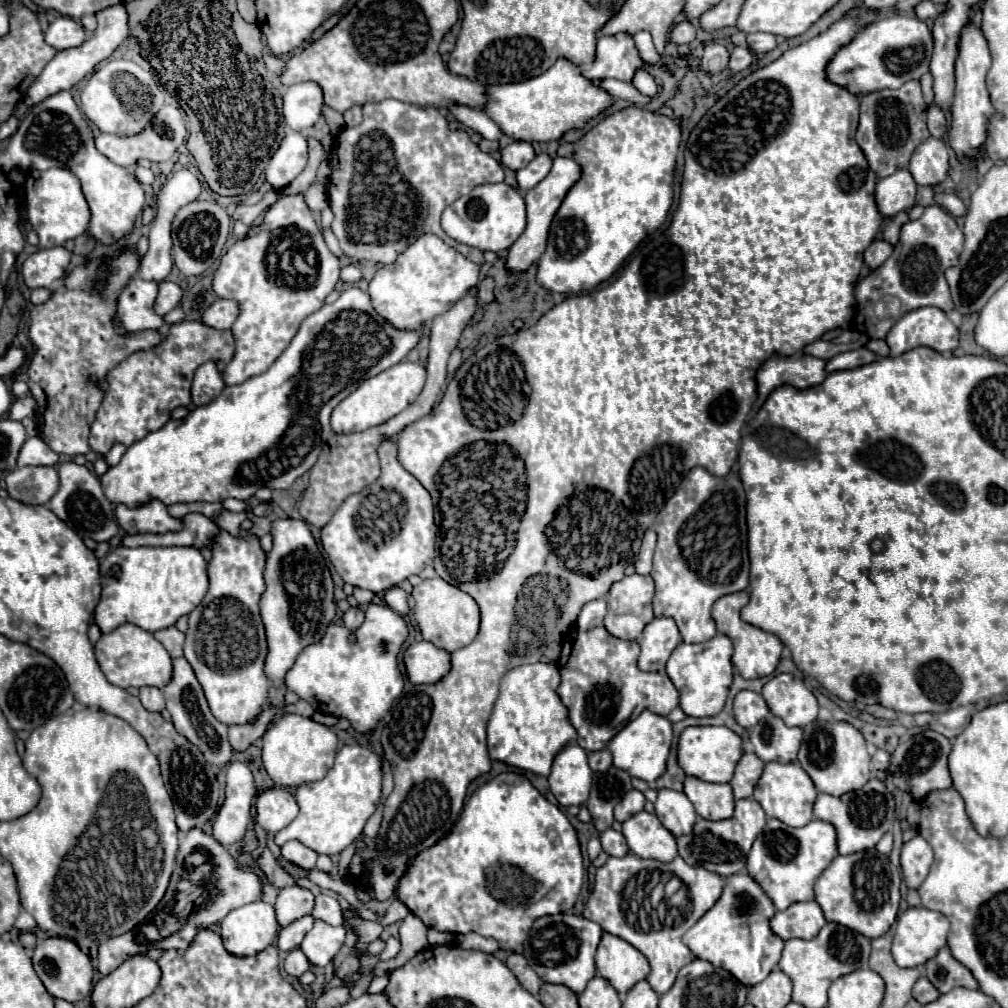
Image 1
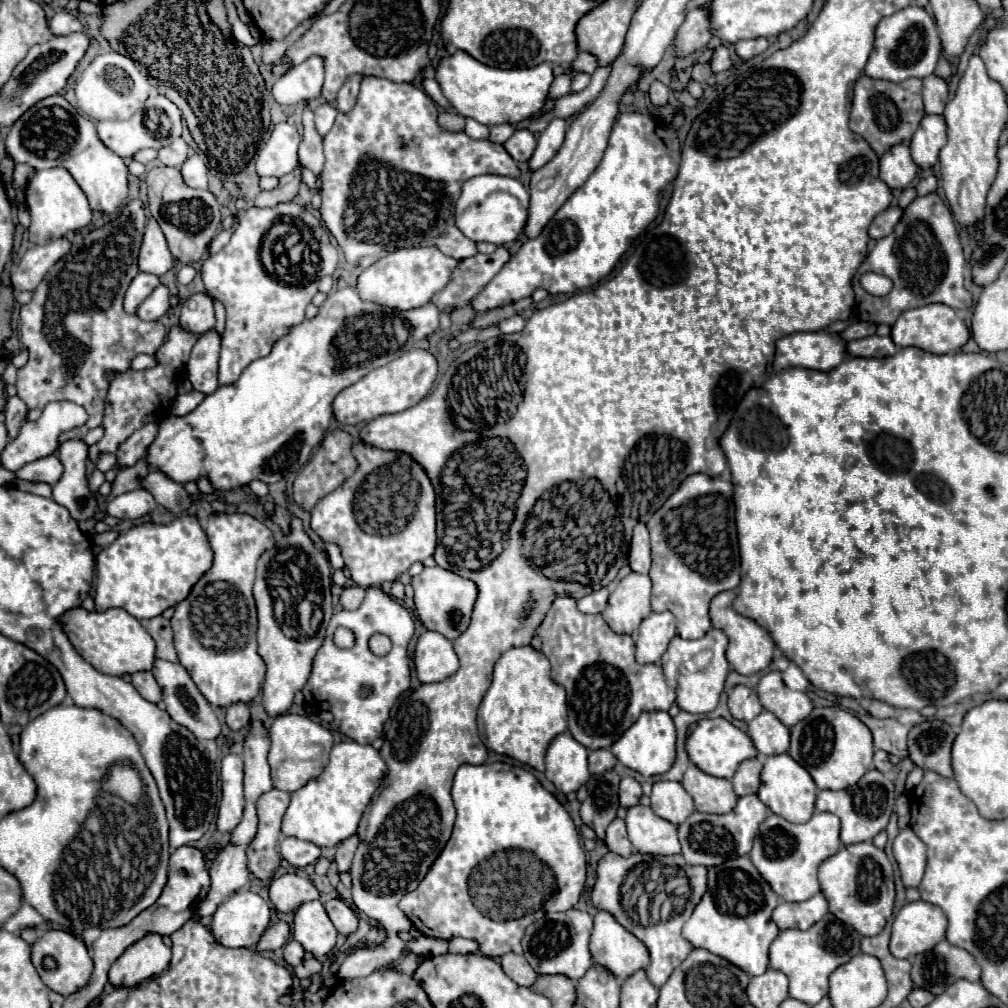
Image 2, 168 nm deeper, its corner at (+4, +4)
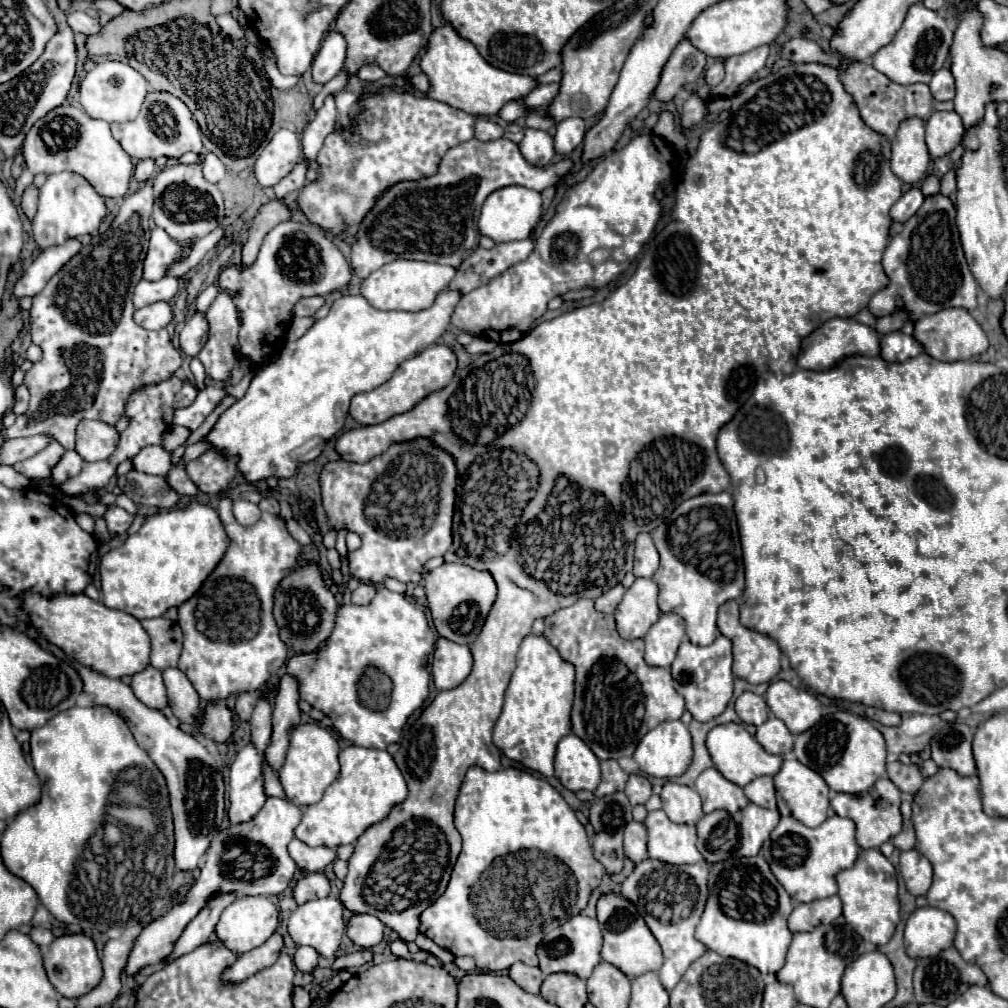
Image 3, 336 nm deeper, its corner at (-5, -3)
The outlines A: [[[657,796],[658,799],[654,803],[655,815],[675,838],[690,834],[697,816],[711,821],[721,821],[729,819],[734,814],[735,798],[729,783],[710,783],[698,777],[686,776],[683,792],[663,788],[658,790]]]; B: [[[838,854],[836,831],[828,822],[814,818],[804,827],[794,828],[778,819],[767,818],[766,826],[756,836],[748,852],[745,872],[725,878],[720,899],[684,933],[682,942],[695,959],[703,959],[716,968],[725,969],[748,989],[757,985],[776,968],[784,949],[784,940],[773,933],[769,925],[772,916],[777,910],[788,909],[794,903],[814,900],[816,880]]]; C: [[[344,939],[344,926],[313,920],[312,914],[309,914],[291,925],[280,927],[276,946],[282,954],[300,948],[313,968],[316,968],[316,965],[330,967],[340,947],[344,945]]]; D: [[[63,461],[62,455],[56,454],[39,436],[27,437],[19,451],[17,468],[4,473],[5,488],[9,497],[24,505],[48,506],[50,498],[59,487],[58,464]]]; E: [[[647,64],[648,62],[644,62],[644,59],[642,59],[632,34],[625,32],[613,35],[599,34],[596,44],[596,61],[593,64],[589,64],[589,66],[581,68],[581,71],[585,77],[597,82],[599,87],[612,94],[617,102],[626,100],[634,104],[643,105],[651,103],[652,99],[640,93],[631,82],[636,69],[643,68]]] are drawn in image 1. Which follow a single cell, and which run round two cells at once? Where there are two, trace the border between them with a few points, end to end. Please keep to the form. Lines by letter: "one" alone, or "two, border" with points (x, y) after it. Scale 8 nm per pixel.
A: two, border (683, 792), (691, 804), (697, 815)
B: two, border (745, 872), (759, 886), (776, 910)
C: two, border (314, 920), (311, 928), (303, 936), (299, 947)
D: two, border (56, 466), (25, 465), (17, 467)
E: two, border (598, 83), (606, 77), (613, 77), (630, 83)

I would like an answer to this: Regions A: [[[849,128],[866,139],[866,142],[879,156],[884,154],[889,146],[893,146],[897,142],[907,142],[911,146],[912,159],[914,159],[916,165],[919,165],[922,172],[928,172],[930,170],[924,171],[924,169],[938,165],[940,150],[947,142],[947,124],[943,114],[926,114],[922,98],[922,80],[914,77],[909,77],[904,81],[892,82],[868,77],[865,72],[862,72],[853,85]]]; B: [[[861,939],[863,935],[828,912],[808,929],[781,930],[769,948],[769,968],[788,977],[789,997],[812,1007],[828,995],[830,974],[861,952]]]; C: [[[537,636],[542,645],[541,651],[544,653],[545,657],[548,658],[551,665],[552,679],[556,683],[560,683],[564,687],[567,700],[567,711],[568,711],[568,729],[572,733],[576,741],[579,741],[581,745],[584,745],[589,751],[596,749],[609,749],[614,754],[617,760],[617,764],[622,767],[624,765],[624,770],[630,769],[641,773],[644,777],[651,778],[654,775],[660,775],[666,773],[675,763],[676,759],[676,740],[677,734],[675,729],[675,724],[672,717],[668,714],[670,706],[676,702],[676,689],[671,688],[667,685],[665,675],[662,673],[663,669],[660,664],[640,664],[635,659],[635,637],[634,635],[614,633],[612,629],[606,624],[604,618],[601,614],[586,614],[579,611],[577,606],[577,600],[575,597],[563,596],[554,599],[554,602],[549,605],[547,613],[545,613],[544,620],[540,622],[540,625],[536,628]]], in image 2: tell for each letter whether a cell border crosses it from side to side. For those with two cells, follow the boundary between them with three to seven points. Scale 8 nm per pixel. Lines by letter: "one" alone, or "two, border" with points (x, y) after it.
A: two, border (927, 114), (919, 121), (911, 139), (907, 142)
B: one
C: two, border (667, 712), (665, 710), (643, 712), (611, 745), (611, 749)

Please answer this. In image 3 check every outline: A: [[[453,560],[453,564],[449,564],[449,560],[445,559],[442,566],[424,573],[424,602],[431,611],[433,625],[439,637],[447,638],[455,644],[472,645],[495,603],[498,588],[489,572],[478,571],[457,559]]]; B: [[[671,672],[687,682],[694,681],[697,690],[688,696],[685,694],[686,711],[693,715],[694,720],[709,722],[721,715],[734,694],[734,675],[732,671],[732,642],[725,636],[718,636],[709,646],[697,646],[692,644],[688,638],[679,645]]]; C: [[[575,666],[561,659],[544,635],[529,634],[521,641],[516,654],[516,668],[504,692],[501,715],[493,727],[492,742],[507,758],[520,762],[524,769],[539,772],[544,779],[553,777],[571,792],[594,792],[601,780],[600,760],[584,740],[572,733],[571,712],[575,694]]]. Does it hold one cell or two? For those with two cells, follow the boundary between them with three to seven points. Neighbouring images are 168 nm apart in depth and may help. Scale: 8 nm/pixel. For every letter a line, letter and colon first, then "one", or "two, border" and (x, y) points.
A: one
B: one
C: two, border (572, 733), (565, 735), (556, 744), (553, 758), (554, 776)

